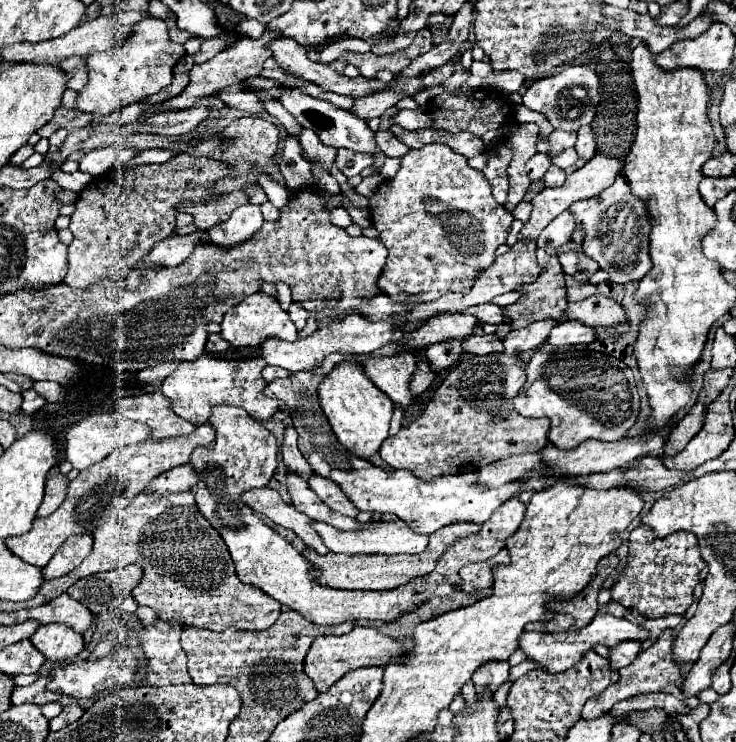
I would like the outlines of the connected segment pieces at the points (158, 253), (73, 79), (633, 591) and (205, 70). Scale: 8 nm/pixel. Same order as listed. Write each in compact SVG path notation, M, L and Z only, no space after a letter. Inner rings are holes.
M201 230L187 236L173 236L157 242L151 248L149 255L145 256L144 261L153 262L163 268L179 266L191 254L191 250L203 242L209 242L209 238L207 238L207 232L201 232Z
M69 56L67 60L61 62L61 68L67 72L69 76L69 82L67 82L67 88L79 92L85 88L87 84L87 64L85 64L85 58L79 58L79 56Z
M639 526L629 534L627 566L611 584L611 598L625 608L637 610L645 618L683 614L693 602L693 590L705 562L699 554L697 538L691 532L675 532L665 538L653 536L651 528Z
M265 28L265 32L261 34L261 38L249 38L249 36L241 36L235 44L231 44L229 48L225 48L223 52L219 52L217 56L213 56L209 62L203 62L203 64L195 64L189 72L189 84L187 88L171 98L167 102L167 108L165 110L185 110L185 108L191 108L193 102L201 96L209 96L209 94L215 94L217 90L229 86L229 84L235 84L235 82L241 82L245 78L251 78L251 76L259 76L261 74L261 66L267 58L273 56L273 52L267 48L267 44L271 40L277 40L281 38L281 34L277 30L269 30Z

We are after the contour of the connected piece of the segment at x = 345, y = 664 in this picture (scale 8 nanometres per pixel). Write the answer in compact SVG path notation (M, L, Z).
M355 626L349 634L343 636L319 636L313 640L307 656L305 656L305 674L313 680L317 692L325 692L331 684L343 678L347 672L363 668L363 666L387 666L399 662L405 652L397 644L397 640L379 634L369 626Z

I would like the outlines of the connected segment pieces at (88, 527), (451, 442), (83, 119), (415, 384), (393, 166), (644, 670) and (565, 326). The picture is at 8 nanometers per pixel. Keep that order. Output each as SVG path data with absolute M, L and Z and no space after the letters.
M203 424L197 426L195 432L189 436L175 436L167 440L143 440L139 444L115 450L105 460L79 472L79 476L69 482L67 498L51 516L35 518L29 532L21 536L5 538L7 548L19 558L23 558L25 562L43 568L57 552L57 548L67 540L67 536L83 534L83 532L93 534L95 528L99 528L99 524L103 524L115 508L125 508L133 500L133 496L137 496L155 476L175 466L187 464L193 448L205 446L213 440L215 440L215 430L209 424Z
M505 352L487 354L487 356L471 356L463 354L451 368L439 372L437 384L433 390L433 398L429 400L423 414L411 422L409 426L401 428L395 436L389 436L379 454L391 468L403 468L415 474L421 480L429 480L431 476L439 474L453 474L453 472L476 471L483 464L491 464L501 458L509 458L515 454L539 452L547 444L549 420L547 418L525 418L513 408L515 396L525 384L525 370L519 366L517 356L507 356Z
M59 106L55 110L55 116L51 122L47 122L43 128L37 130L37 134L41 138L49 138L55 130L59 128L65 128L65 130L73 130L73 128L81 128L81 126L87 126L91 122L91 116L89 114L83 114L79 110L67 110L63 106Z
M419 360L417 362L417 370L413 372L411 382L409 382L411 396L419 396L421 392L425 392L431 386L433 380L435 380L435 374L429 370L429 364L425 360Z
M387 157L384 165L380 169L380 173L383 175L385 180L389 180L395 176L400 168L400 158L389 158Z
M667 628L661 632L661 636L651 644L649 650L645 650L643 654L639 654L633 664L625 666L619 670L619 682L611 684L609 688L605 688L605 692L601 692L599 696L587 700L585 708L583 708L583 718L585 720L593 720L595 716L601 716L603 712L609 712L613 708L615 702L623 700L623 698L631 698L637 694L645 694L645 692L661 692L663 686L667 682L679 682L681 678L681 670L677 668L677 662L671 658L671 648L673 648L673 628Z
M561 322L553 328L545 340L551 346L569 346L569 344L589 344L595 340L595 330L579 322Z

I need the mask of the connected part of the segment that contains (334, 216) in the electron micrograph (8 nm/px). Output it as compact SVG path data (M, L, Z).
M339 206L339 208L331 210L331 222L333 222L333 224L337 224L337 226L341 226L341 228L347 228L349 224L353 224L351 214L349 214L343 206Z

